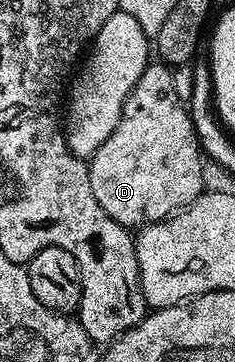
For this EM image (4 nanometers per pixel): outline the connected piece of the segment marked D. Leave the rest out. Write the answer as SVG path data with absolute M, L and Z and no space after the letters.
M155 60L147 65L145 72L141 72L141 80L137 80L125 100L117 128L113 128L109 140L91 155L87 171L93 196L97 196L97 204L105 208L107 215L122 226L142 228L148 222L162 222L190 202L197 201L205 190L202 182L204 161L188 107L181 104L177 92L173 92L172 67Z

